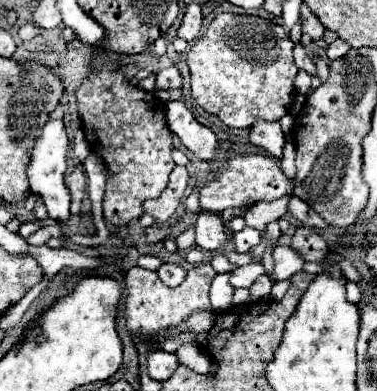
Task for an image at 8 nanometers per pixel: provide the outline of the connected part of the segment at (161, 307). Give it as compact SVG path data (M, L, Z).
M201 263L193 269L189 269L187 279L177 287L167 287L155 271L147 271L141 267L133 267L125 275L125 321L127 329L131 333L145 333L145 335L157 335L167 333L173 325L179 325L185 321L185 317L191 315L195 309L211 309L209 307L209 287L217 273L209 263Z

